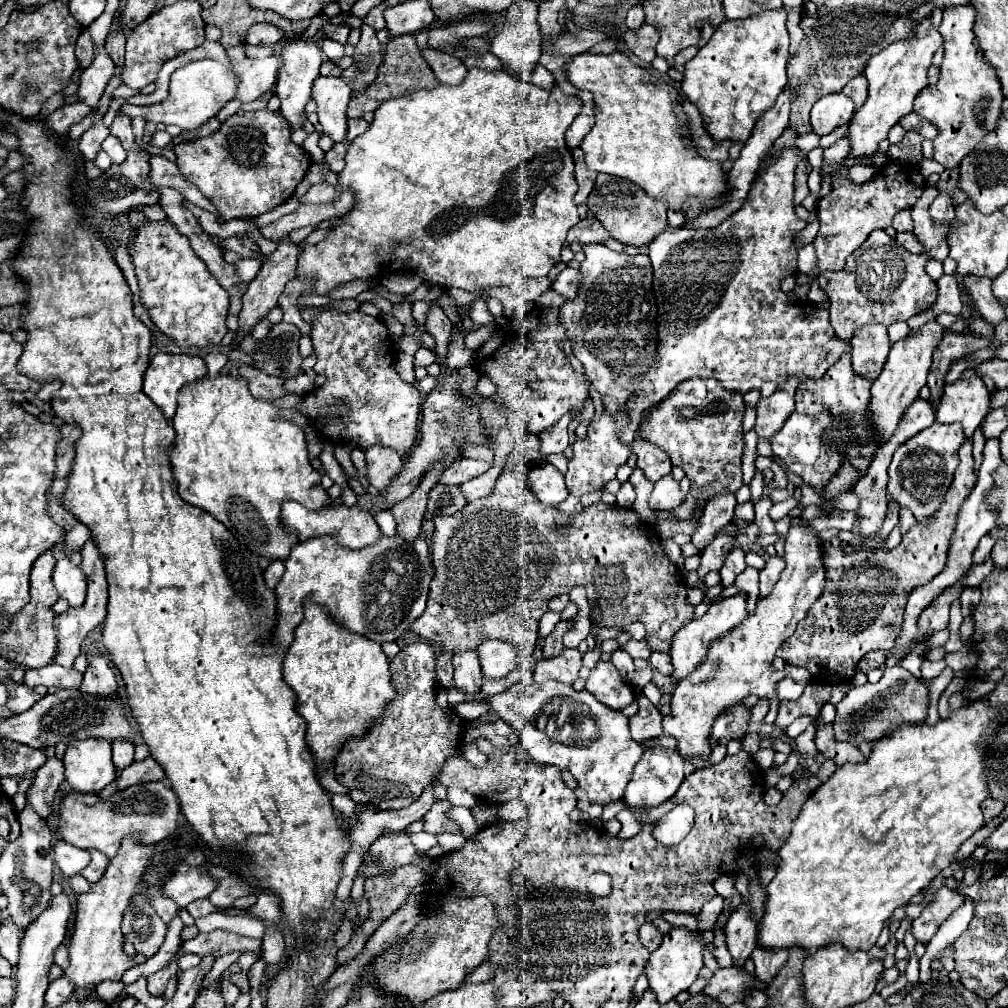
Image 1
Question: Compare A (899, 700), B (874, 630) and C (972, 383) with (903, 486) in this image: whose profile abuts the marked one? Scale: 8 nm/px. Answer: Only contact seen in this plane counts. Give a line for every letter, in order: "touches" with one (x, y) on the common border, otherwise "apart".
A: apart
B: touches (949, 485)
C: touches (954, 422)

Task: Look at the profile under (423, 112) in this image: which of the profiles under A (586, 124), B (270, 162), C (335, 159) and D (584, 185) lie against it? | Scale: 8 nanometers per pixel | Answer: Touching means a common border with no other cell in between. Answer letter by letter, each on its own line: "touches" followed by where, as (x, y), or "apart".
A: touches (568, 128)
B: apart
C: touches (344, 159)
D: touches (575, 178)

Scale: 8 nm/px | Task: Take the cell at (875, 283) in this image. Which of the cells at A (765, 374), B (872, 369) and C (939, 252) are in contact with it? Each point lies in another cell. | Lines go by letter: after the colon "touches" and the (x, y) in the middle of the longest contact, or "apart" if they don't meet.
A: touches (834, 330)
B: touches (863, 325)
C: touches (926, 254)

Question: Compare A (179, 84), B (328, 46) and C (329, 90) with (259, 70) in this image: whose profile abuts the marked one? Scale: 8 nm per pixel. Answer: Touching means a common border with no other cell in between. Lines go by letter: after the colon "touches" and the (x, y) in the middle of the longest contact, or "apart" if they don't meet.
A: touches (236, 79)
B: apart
C: apart

